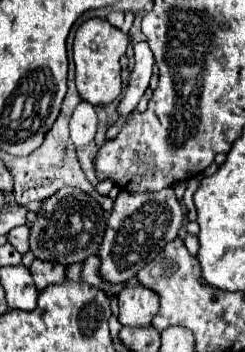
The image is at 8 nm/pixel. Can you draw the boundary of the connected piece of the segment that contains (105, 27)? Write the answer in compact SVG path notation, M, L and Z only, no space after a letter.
M89 19L77 29L73 41L73 61L77 73L75 83L83 101L89 101L93 105L107 105L121 95L119 61L127 53L127 47L129 47L129 37L105 19Z

